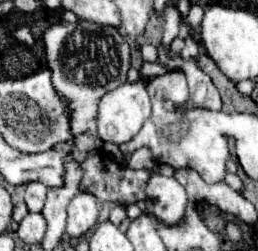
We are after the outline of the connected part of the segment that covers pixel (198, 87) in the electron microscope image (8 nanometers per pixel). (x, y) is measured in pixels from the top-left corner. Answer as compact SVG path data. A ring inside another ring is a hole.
M158 47L158 55L160 55L160 63L168 65L170 69L182 69L182 73L188 77L188 85L190 85L190 99L194 105L204 107L204 109L212 109L218 111L220 103L220 95L218 89L214 89L214 83L210 81L210 77L198 67L198 63L194 59L184 61L180 55L176 57L168 57L168 49L162 51L162 47Z

